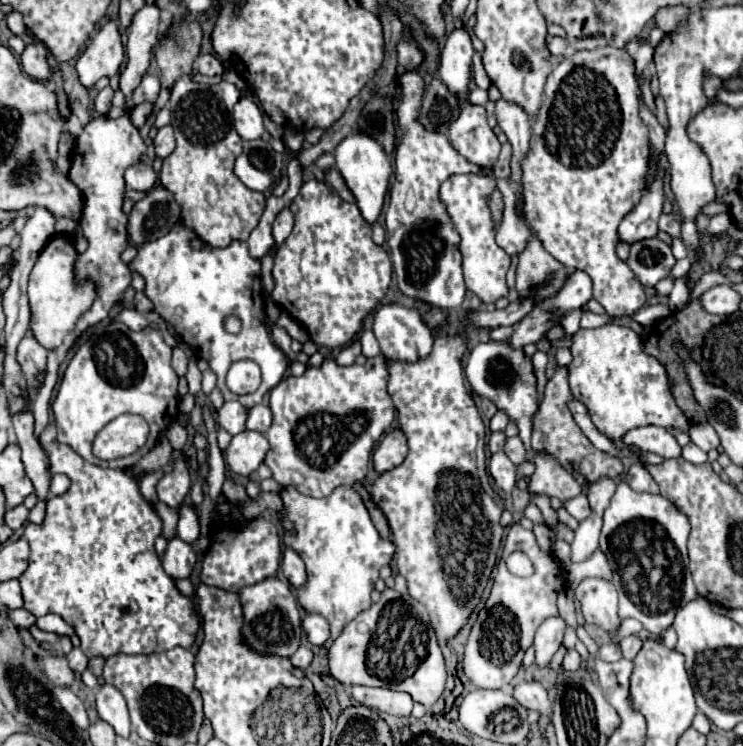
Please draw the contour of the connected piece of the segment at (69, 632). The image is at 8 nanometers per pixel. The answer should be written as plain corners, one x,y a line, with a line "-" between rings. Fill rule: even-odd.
47,614
47,616
41,616
37,618
37,626
45,632
55,632
57,636
73,636
73,628
59,616
59,614

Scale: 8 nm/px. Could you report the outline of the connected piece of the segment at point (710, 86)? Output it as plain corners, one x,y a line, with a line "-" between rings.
705,76
705,78
703,78
703,92
705,92
705,96
707,96
711,102
717,100
717,98
715,98
717,88
721,88
719,76

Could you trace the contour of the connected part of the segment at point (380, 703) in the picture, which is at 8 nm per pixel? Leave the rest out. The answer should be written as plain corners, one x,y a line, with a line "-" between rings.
353,686
351,698
361,706
367,706
391,716
409,716
413,708
413,700
407,692
393,692
387,688

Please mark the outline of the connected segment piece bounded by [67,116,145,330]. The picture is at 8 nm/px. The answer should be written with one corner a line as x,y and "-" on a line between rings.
99,116
91,120
77,136
75,152
71,156
71,170
67,176
83,192
85,198
81,228
89,242
89,248
77,258
75,272
77,276
91,278
97,284
97,298
93,306
79,318
77,330
87,330
89,326
107,318
111,308
131,286
131,272
127,264
123,264
119,258
119,254
127,248
127,214
123,214
121,210
125,194
123,174
131,164
137,164
143,154
145,142
127,116
117,120
107,120
105,116

